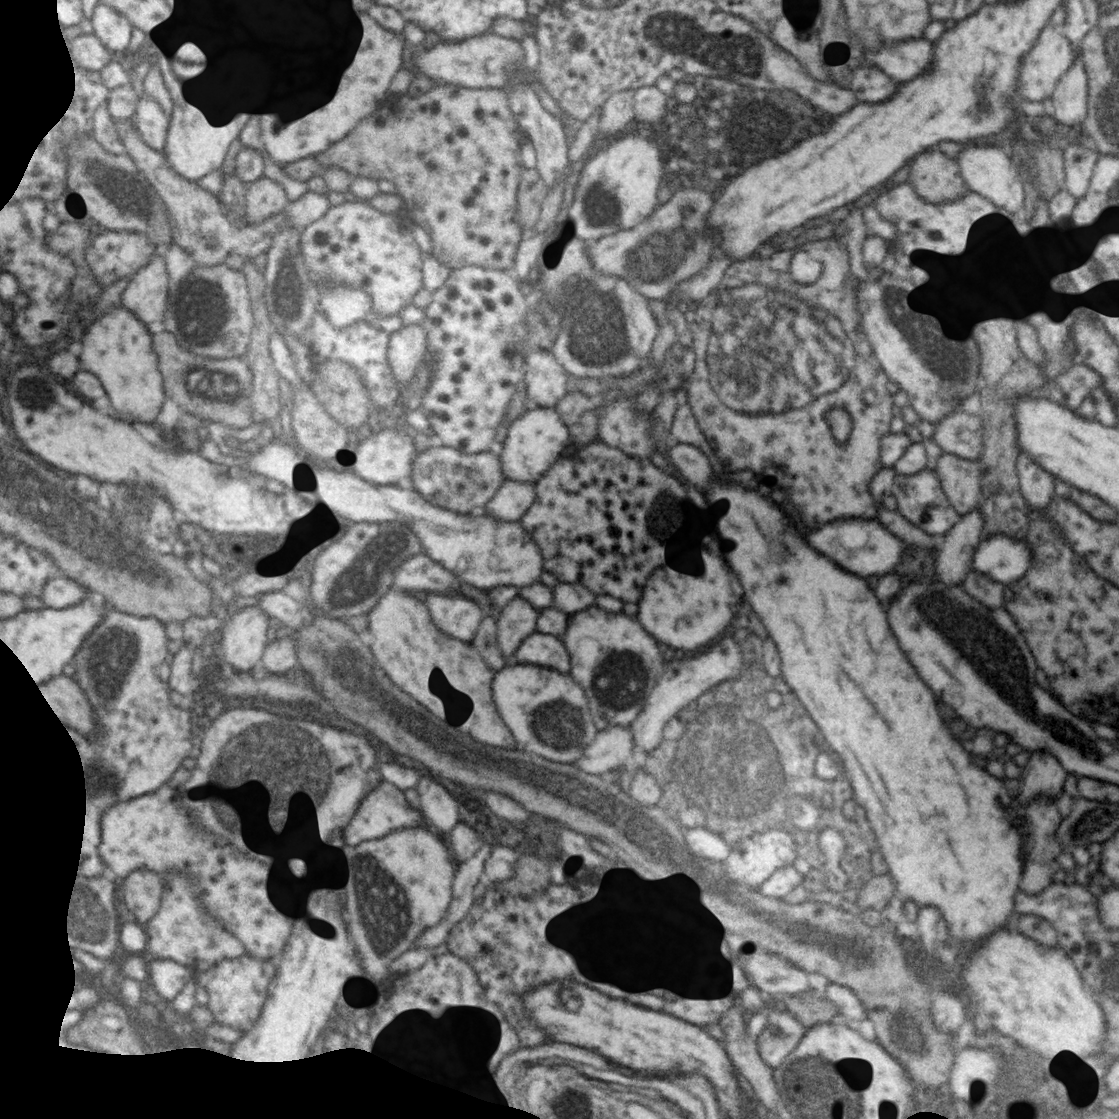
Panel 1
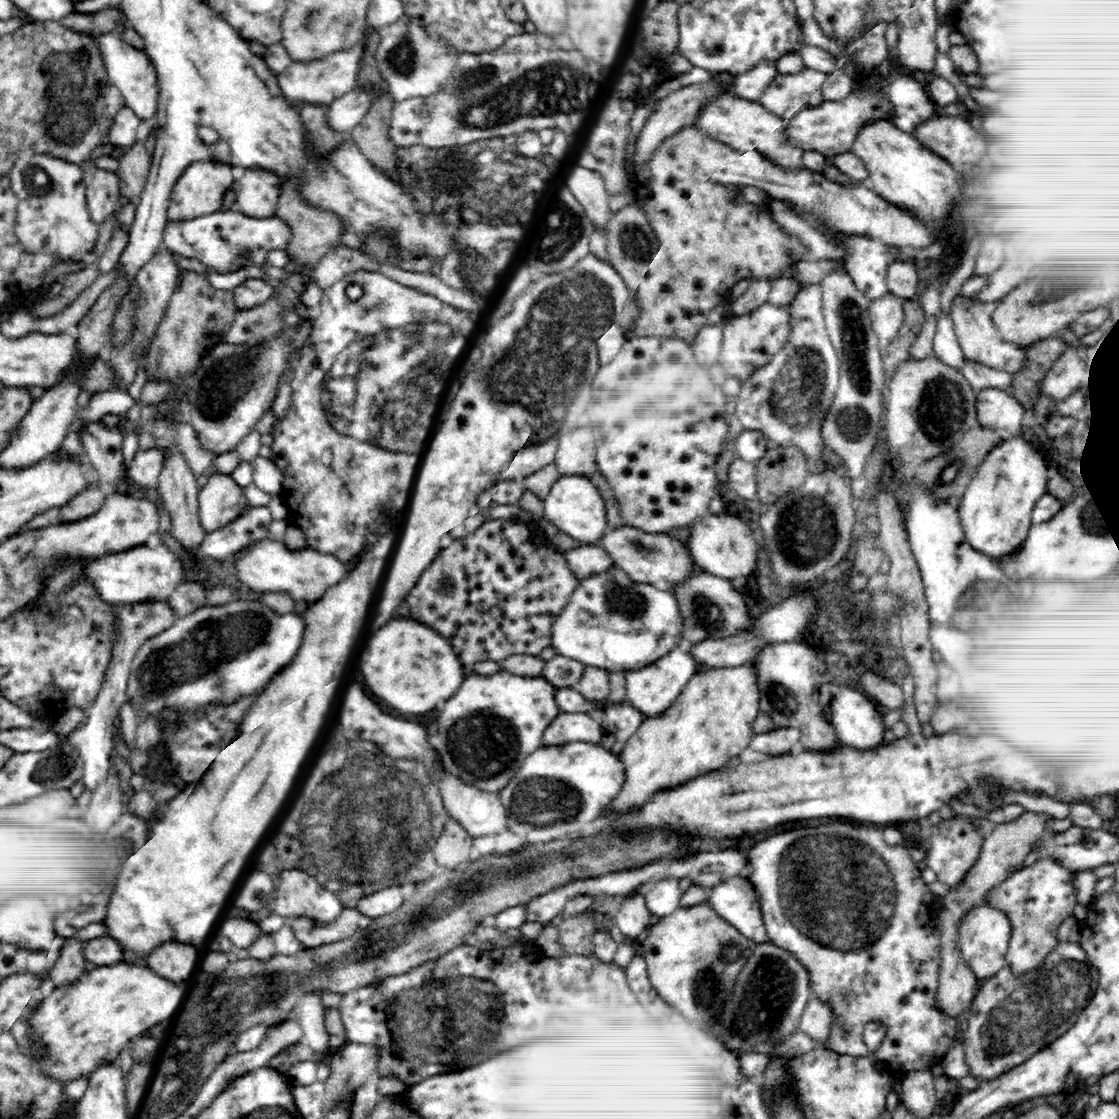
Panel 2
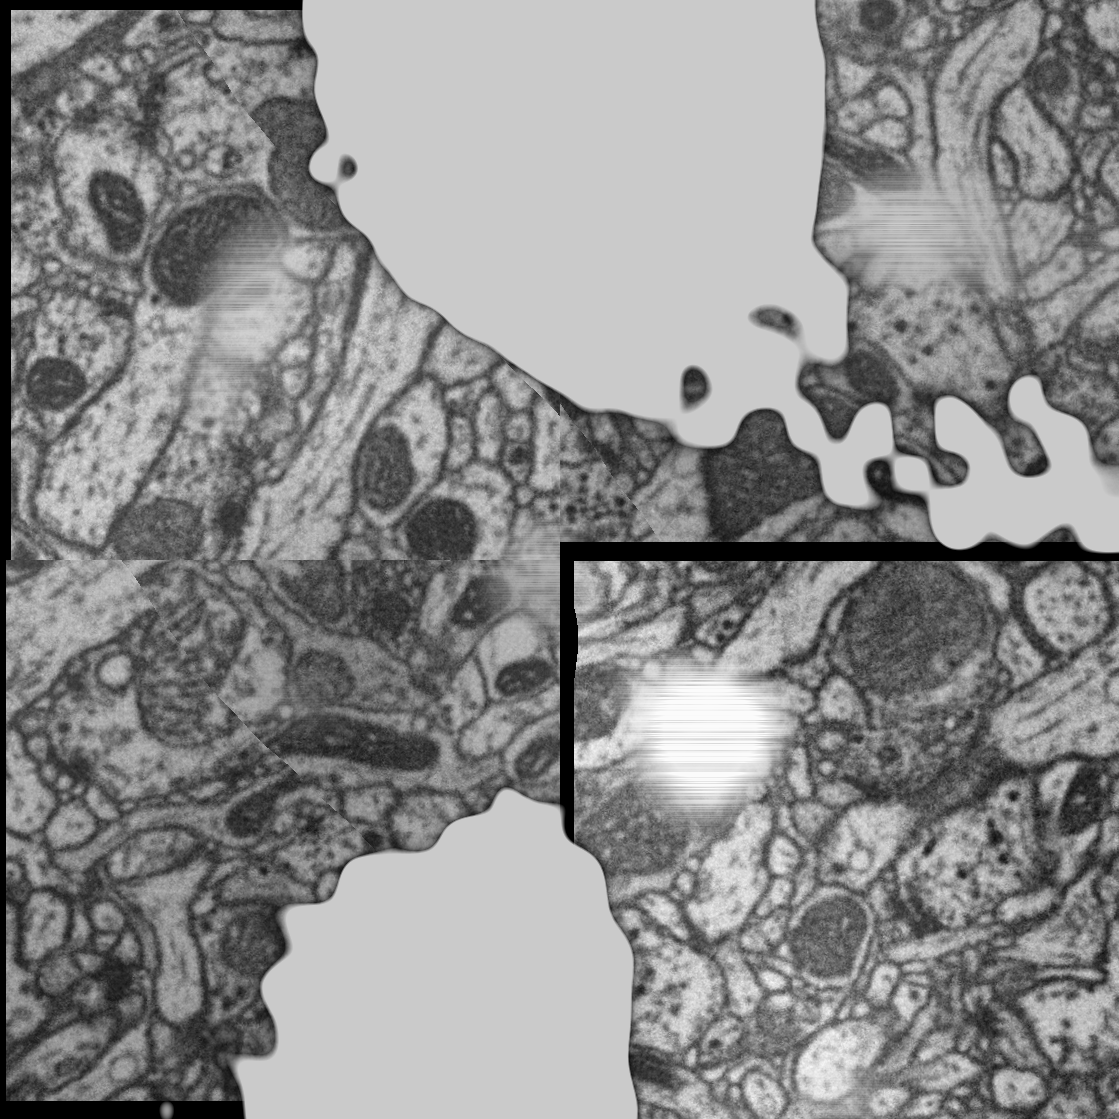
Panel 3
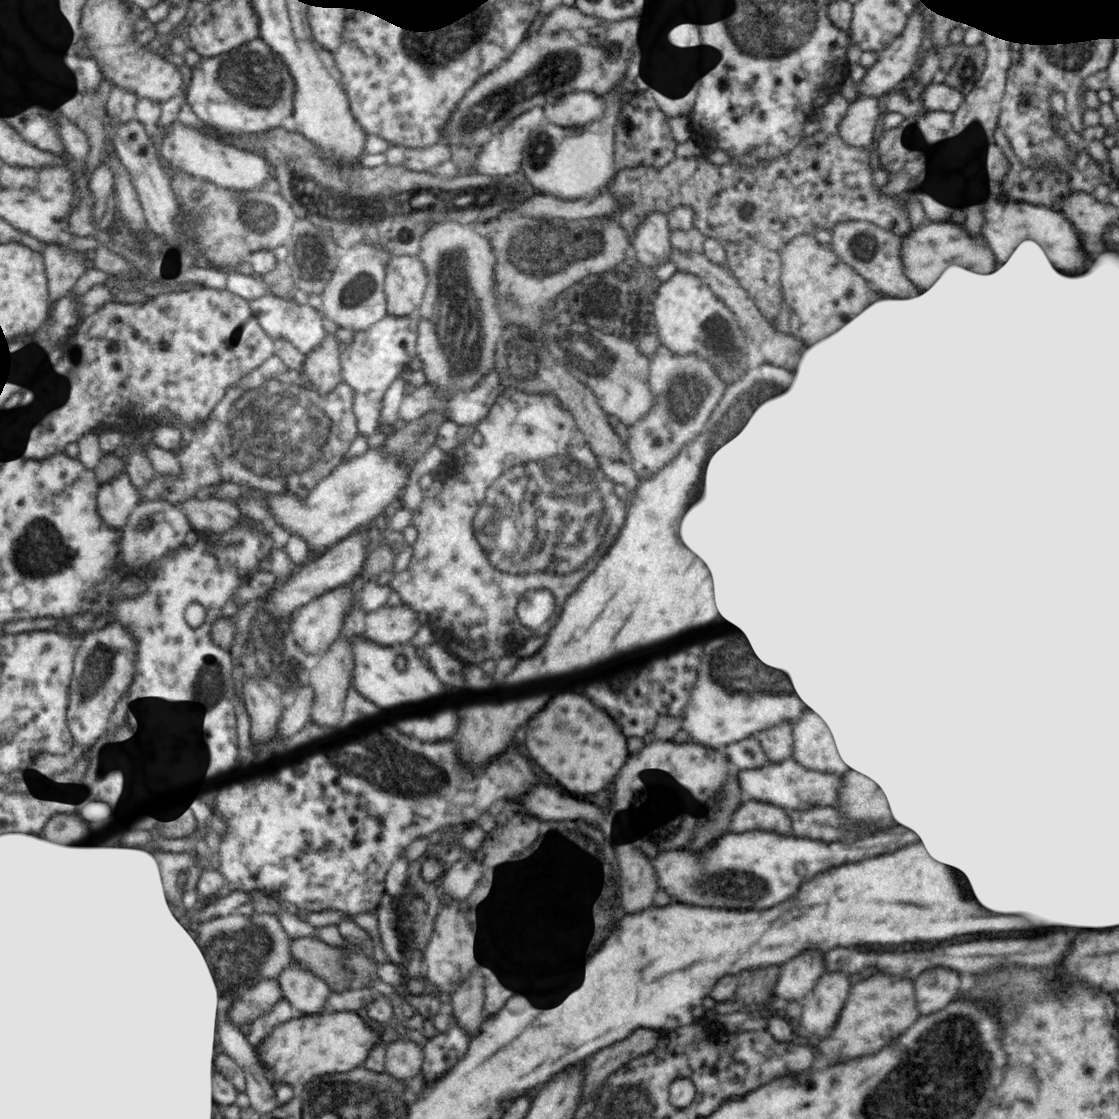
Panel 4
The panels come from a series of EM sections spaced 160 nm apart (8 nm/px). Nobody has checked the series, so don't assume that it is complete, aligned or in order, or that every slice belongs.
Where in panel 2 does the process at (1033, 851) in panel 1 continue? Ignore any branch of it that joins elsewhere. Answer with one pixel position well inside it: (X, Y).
(105, 808)

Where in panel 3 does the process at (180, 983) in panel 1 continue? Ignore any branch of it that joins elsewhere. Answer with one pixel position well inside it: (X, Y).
(98, 66)

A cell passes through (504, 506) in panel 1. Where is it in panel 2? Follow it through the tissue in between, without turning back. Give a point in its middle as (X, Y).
(586, 560)

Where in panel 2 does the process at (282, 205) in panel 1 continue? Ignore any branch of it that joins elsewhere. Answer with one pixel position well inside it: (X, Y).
(885, 313)

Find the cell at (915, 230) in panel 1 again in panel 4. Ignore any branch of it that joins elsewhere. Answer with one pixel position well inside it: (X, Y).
(283, 319)

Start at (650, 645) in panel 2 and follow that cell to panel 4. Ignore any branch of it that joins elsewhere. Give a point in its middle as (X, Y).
(753, 677)

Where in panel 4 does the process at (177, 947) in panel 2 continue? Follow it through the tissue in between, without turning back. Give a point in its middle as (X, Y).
(307, 994)

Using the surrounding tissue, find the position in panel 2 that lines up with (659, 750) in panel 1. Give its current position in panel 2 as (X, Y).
(434, 818)

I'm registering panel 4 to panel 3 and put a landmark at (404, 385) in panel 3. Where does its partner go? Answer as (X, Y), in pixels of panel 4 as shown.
(803, 882)

